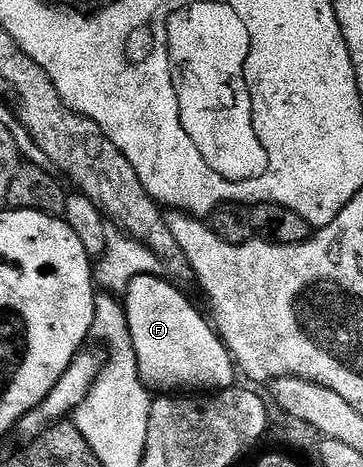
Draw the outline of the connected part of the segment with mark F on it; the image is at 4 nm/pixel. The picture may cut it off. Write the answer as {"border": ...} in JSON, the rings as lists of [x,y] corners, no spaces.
{"border":[[[159,274],[129,278],[122,299],[141,381],[152,393],[208,393],[213,389],[235,388],[238,368],[215,326],[205,316],[205,320],[200,316],[199,309],[174,284],[162,278]]]}

